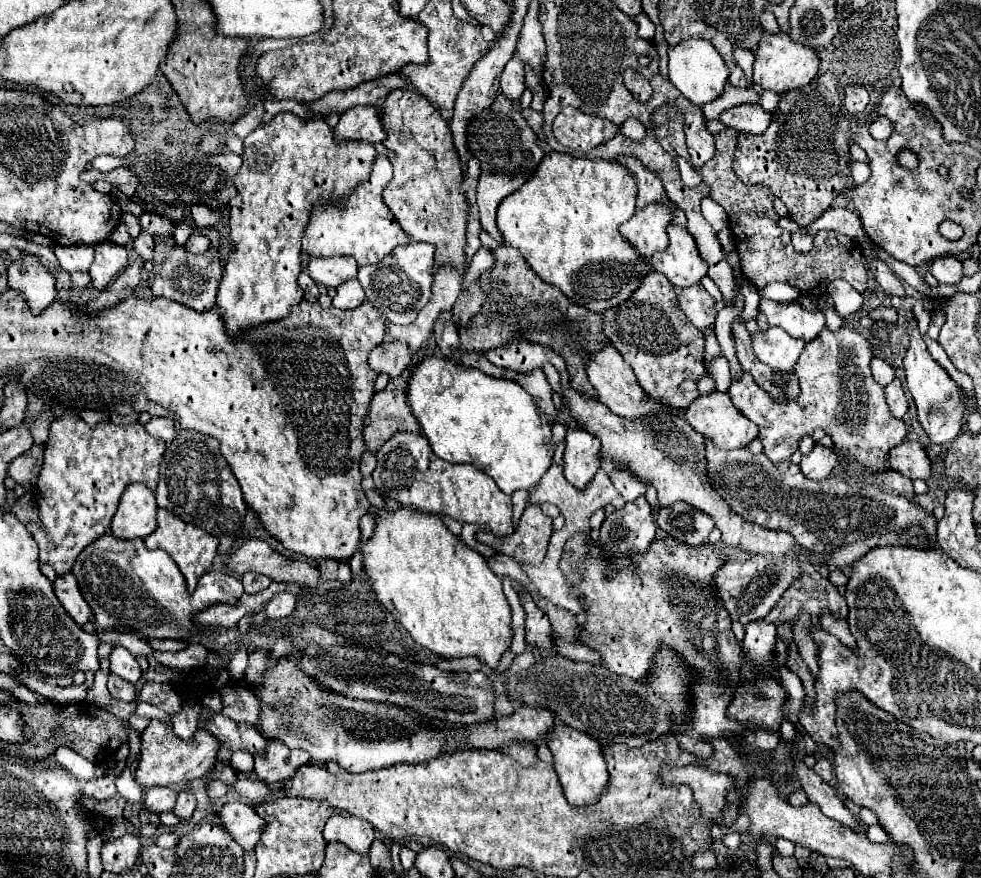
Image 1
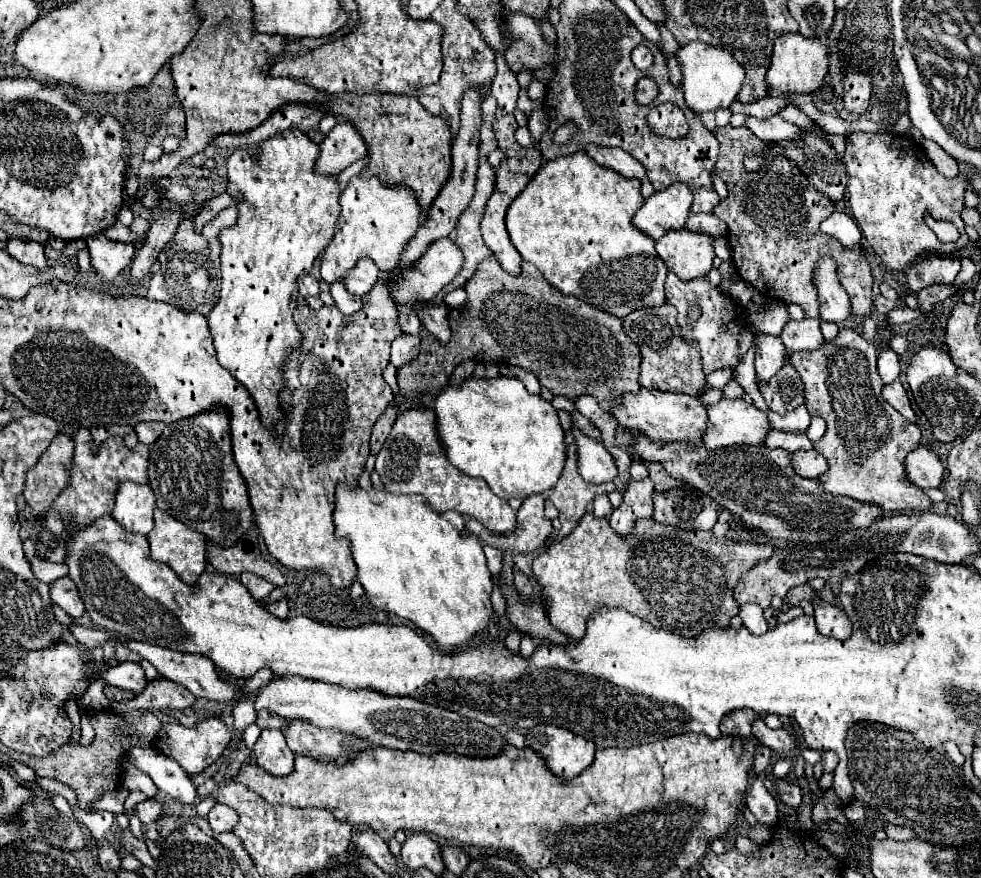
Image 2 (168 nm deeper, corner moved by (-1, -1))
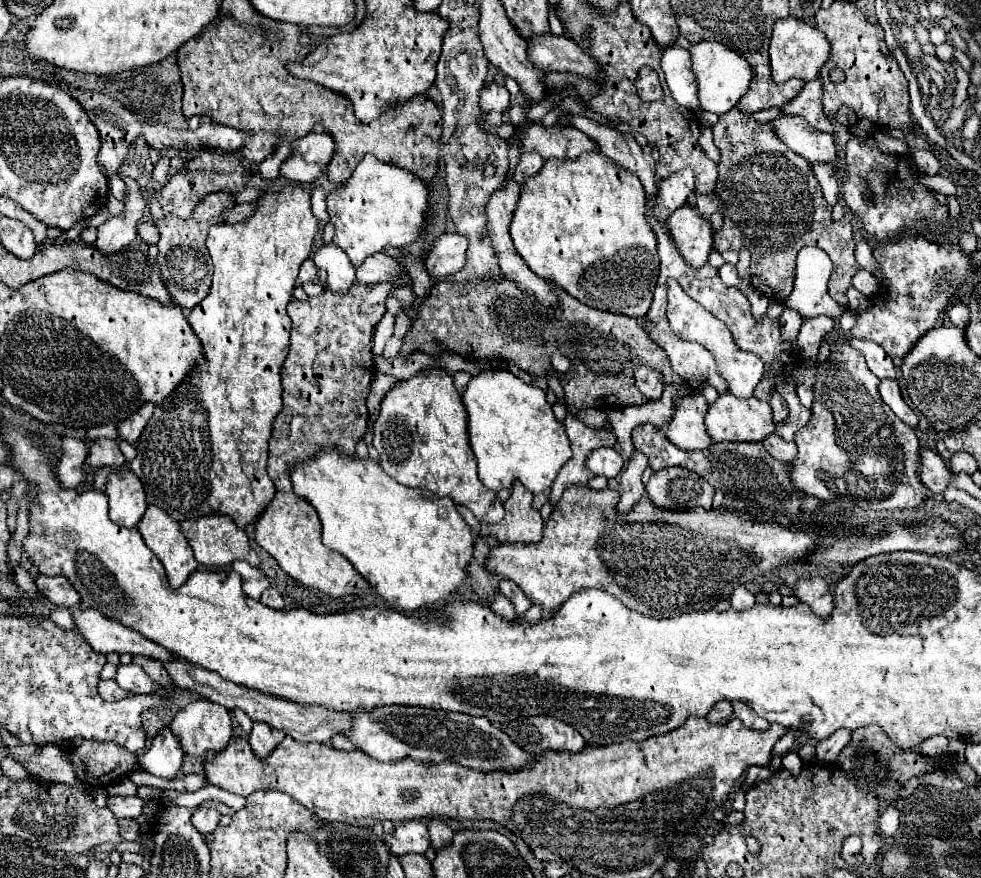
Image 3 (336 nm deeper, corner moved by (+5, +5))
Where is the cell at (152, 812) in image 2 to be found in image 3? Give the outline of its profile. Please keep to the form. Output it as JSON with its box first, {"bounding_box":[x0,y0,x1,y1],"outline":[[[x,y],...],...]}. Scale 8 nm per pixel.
{"bounding_box":[108,795,144,819],"outline":[[[136,795],[134,797],[108,797],[108,807],[110,811],[118,817],[118,819],[124,819],[124,817],[140,817],[142,815],[142,807],[144,807],[144,801],[138,799]]]}

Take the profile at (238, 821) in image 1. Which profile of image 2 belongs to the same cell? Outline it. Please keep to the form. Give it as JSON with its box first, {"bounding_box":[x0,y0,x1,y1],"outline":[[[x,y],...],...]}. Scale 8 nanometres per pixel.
{"bounding_box":[208,803,238,833],"outline":[[[216,803],[212,807],[212,811],[208,813],[208,823],[210,823],[210,829],[214,833],[232,831],[232,827],[238,823],[238,813],[232,807],[228,807],[228,805]]]}

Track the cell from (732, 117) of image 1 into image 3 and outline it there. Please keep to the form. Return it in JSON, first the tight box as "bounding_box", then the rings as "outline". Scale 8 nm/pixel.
{"bounding_box":[770,115,838,163],"outline":[[[784,115],[776,117],[770,121],[774,127],[774,133],[798,155],[808,159],[810,163],[824,161],[824,163],[834,163],[838,147],[832,139],[832,135],[816,131],[814,127],[808,125],[806,119],[798,115]]]}

